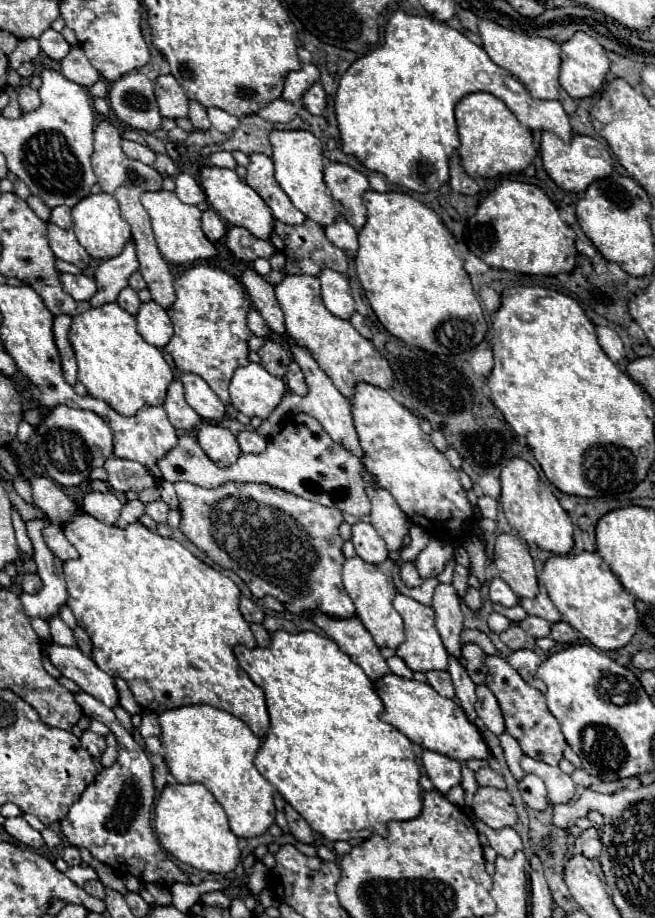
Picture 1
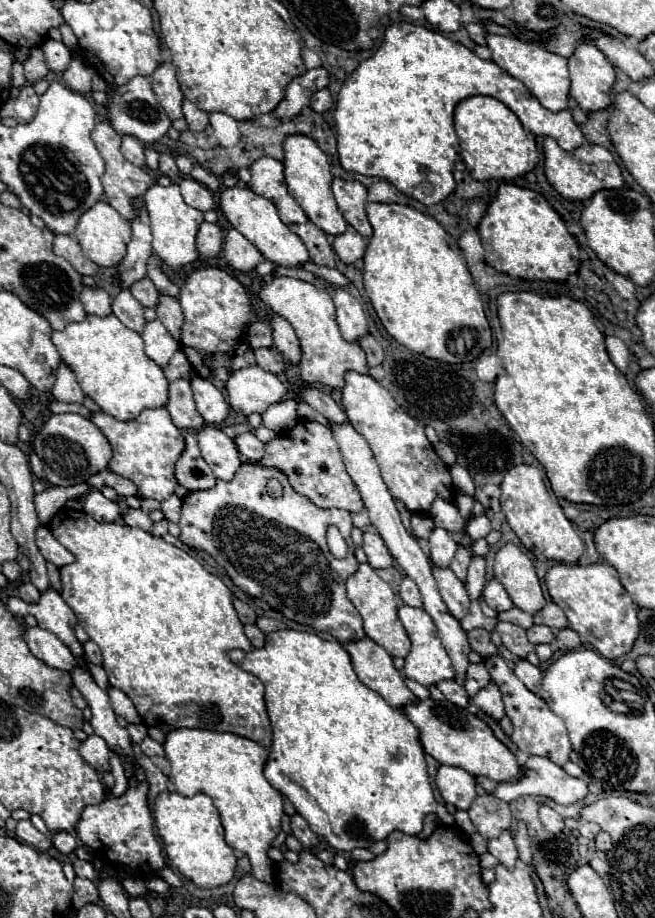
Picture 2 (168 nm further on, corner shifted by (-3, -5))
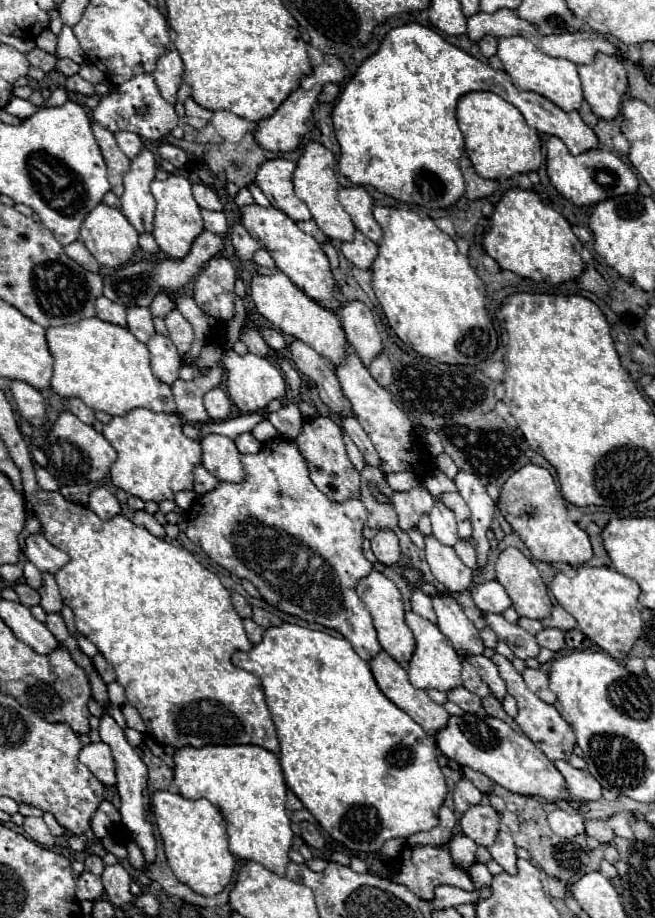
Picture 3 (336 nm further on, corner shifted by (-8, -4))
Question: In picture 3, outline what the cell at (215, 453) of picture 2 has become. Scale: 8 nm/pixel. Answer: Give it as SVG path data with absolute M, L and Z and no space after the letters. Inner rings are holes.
M204 435L202 441L202 465L220 481L240 483L244 469L240 463L240 451L236 443L224 435Z

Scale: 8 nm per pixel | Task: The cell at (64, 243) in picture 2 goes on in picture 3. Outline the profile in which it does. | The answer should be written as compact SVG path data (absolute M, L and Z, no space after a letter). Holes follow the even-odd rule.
M74 241L70 245L64 247L64 251L68 253L68 257L72 257L72 261L76 261L80 267L92 271L92 273L98 273L100 271L100 265L96 263L96 259L92 257L92 253L88 253L86 245L82 241Z

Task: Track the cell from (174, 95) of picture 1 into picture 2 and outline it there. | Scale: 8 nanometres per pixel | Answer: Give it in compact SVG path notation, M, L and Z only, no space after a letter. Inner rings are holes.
M163 62L151 74L151 86L153 86L153 92L155 92L157 100L159 100L159 104L165 108L167 116L171 120L183 118L183 112L181 112L183 92L179 88L177 74L175 74L175 66L171 62Z

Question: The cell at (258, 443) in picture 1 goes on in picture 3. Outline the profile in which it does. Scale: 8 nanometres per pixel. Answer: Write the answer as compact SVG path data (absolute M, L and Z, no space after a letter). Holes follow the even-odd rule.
M242 433L236 437L236 447L240 453L258 453L262 449L262 443L252 433Z

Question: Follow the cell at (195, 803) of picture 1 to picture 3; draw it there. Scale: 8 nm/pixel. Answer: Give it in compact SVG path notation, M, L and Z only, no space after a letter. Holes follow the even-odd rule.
M160 791L152 797L152 813L164 841L168 865L174 875L206 897L220 893L234 875L236 859L228 849L226 823L222 813L208 799L186 799L180 793Z

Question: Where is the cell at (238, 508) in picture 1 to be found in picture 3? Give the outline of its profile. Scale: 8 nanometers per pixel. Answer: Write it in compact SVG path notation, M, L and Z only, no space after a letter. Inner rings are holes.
M278 437L278 439L272 439L272 441L264 443L262 451L256 453L256 455L242 455L242 465L244 465L244 471L246 471L242 483L234 485L234 483L220 481L218 487L216 487L214 491L210 491L210 493L206 493L206 495L200 495L200 497L192 503L192 507L190 507L190 511L188 511L188 527L186 527L186 531L184 531L186 537L188 537L192 543L200 545L200 547L206 551L206 555L208 555L210 559L214 559L214 561L216 561L218 565L222 565L224 569L228 569L232 575L236 575L236 577L240 577L240 579L252 581L254 587L262 593L262 597L264 597L270 605L274 605L276 609L280 609L280 611L284 611L284 613L288 613L288 615L300 617L300 619L304 619L304 621L308 621L308 623L318 623L318 625L322 625L322 627L328 627L328 629L338 631L340 635L344 635L344 637L350 641L350 645L354 647L354 651L356 651L364 661L370 661L382 647L380 647L380 643L378 643L376 629L374 629L374 625L372 625L372 617L370 617L368 609L364 607L364 603L358 599L358 595L356 595L356 591L354 591L354 587L358 585L358 581L360 581L362 577L366 577L366 575L372 571L372 563L368 563L368 561L364 559L364 555L362 555L362 541L364 541L362 529L364 529L364 523L366 523L366 509L364 509L362 501L358 501L358 499L350 499L350 501L344 501L344 503L330 501L330 499L328 499L320 489L316 489L316 485L310 481L306 461L304 461L304 457L300 455L300 451L298 451L290 441L286 441L284 437Z

